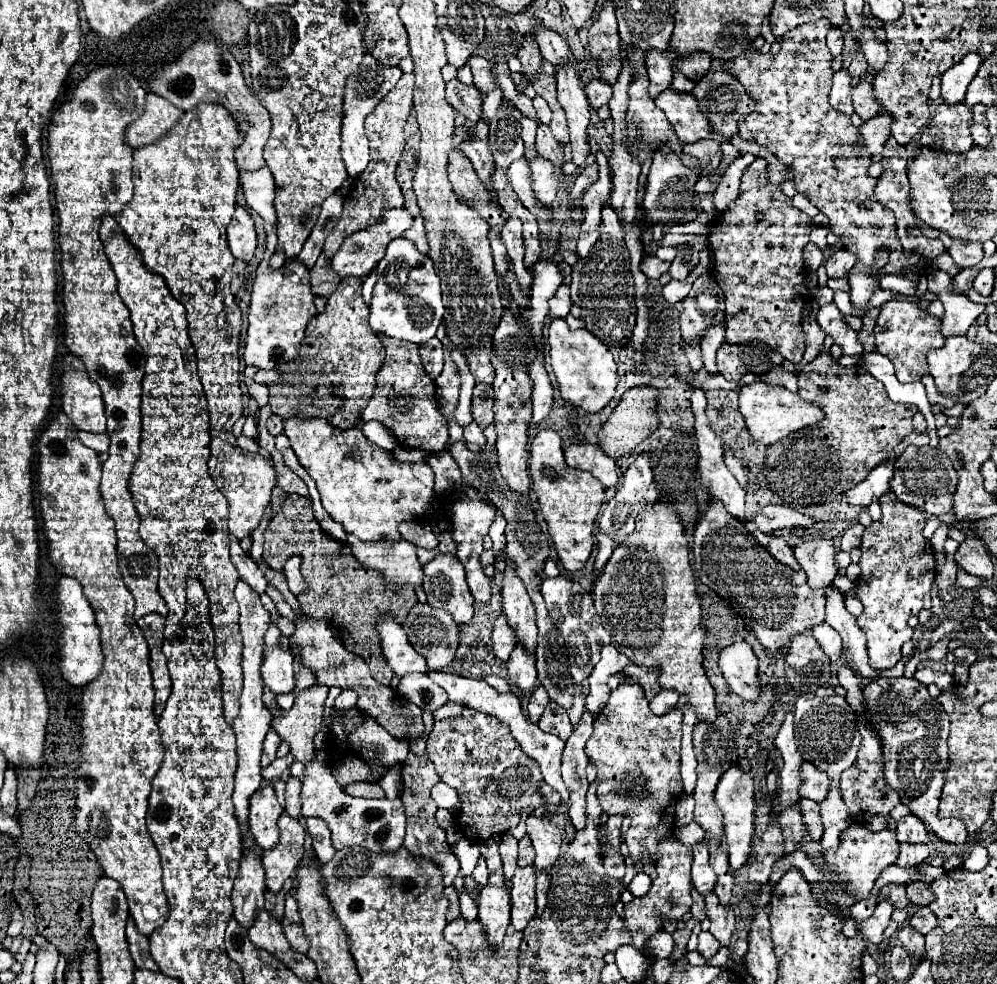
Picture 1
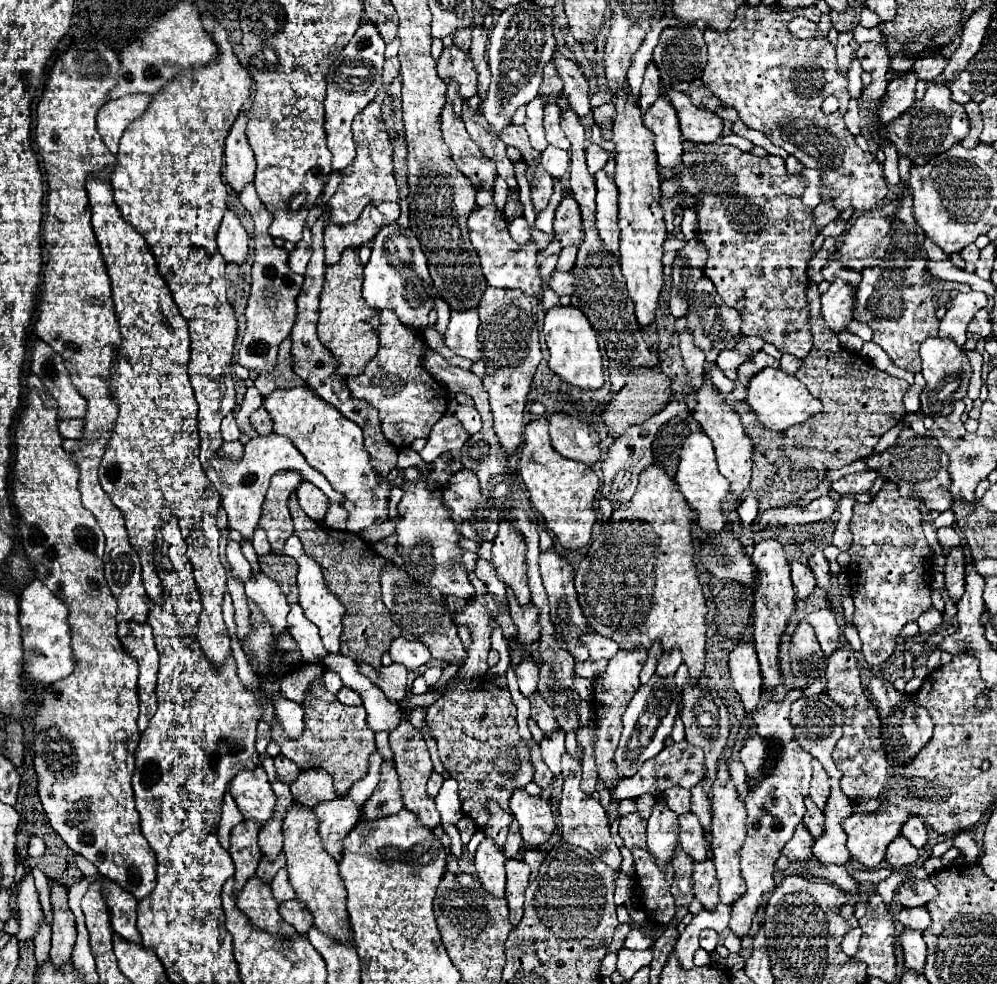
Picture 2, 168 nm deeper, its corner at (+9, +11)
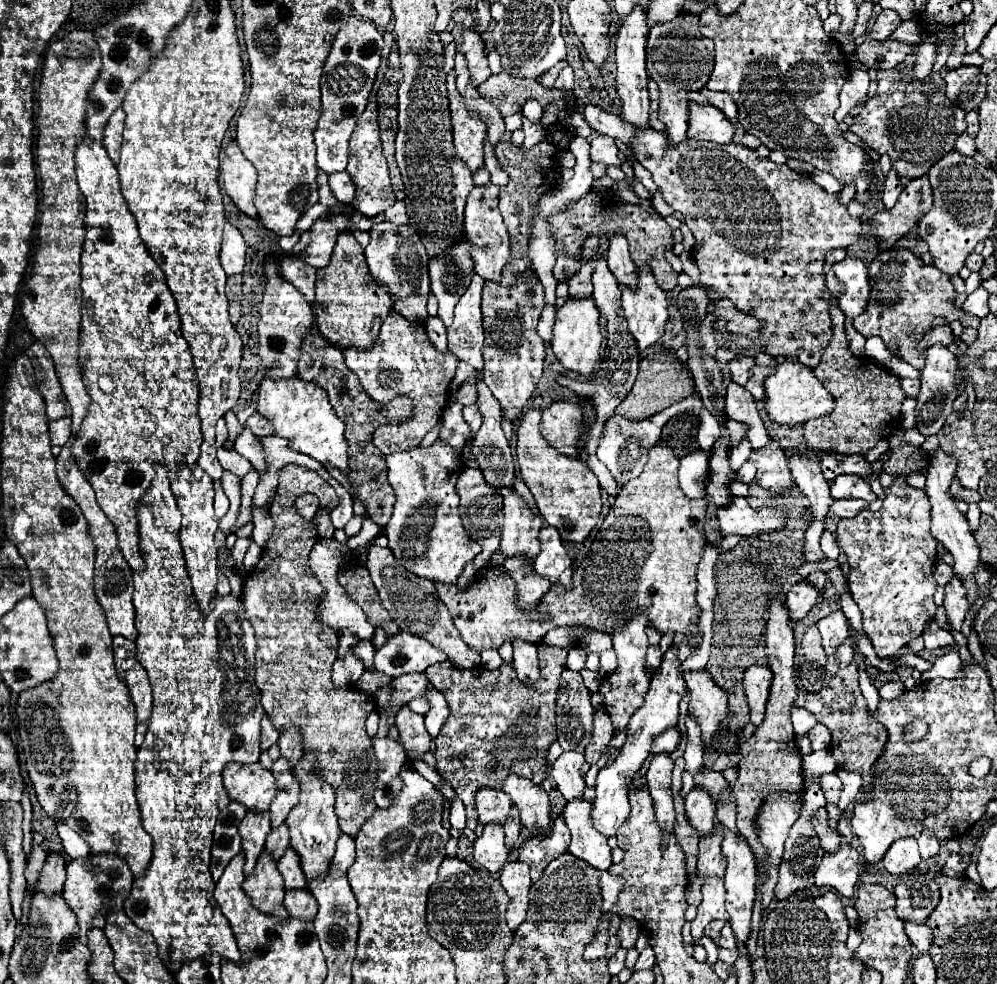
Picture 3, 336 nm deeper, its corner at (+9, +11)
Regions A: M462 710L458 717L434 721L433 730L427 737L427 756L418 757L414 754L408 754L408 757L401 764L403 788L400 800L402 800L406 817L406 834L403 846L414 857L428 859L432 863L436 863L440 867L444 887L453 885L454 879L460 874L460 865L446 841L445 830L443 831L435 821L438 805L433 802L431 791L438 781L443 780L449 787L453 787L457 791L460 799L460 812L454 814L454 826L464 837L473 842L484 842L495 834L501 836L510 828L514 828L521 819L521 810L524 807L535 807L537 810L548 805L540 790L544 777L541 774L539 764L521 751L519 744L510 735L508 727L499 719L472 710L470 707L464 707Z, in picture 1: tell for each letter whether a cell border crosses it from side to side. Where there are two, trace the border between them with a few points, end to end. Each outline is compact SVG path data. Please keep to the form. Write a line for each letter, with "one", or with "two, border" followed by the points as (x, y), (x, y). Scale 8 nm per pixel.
A: two, border (426, 757), (432, 762), (440, 779)

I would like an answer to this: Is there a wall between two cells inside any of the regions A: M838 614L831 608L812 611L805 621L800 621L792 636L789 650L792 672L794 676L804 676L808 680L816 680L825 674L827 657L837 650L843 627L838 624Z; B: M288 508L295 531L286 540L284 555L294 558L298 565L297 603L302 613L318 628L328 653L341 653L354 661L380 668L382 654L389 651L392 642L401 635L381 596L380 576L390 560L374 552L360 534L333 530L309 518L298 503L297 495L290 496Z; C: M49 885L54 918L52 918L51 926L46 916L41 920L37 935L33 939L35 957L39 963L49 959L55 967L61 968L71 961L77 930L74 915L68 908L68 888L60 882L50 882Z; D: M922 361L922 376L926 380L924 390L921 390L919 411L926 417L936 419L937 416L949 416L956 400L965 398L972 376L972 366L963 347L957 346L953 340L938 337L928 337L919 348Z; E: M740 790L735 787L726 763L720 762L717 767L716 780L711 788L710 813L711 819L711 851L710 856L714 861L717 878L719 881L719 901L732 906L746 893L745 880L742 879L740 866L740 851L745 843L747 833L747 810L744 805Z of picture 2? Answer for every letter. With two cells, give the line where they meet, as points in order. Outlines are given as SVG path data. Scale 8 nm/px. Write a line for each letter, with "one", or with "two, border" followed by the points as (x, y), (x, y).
A: two, border (805, 621), (814, 631), (820, 649), (826, 657)
B: two, border (295, 534), (303, 550), (320, 565), (326, 587), (345, 608), (339, 652)
C: two, border (51, 926), (50, 942), (48, 958)
D: one
E: one

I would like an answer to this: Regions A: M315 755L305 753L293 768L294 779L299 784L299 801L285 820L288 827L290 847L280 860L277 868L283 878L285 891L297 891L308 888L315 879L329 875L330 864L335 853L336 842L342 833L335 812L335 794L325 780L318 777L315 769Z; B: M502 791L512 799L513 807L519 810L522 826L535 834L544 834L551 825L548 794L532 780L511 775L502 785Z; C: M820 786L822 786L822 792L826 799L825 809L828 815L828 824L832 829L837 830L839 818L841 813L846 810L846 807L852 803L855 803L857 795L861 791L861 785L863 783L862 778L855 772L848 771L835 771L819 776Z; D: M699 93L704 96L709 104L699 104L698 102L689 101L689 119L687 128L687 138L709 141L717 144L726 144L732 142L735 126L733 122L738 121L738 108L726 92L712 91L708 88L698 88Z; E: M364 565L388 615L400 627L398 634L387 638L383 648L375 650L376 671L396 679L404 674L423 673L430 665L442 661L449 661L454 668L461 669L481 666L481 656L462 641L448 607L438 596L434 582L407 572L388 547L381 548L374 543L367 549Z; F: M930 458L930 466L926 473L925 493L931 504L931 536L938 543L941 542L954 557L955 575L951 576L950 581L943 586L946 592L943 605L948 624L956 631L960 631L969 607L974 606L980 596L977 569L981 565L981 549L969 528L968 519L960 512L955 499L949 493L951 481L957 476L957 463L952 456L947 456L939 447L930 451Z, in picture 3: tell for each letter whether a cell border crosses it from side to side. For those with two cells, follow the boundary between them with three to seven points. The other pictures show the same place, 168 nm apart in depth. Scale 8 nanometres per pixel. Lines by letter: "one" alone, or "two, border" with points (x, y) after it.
A: two, border (291, 846), (298, 857), (298, 865), (307, 884)
B: one
C: two, border (837, 771), (836, 774), (841, 781), (837, 807), (841, 812)
D: two, border (709, 104), (713, 105), (732, 122)
E: two, border (400, 631), (409, 631), (422, 637), (434, 647), (441, 649), (447, 660)
F: two, border (955, 574), (961, 582), (966, 602), (969, 606)

